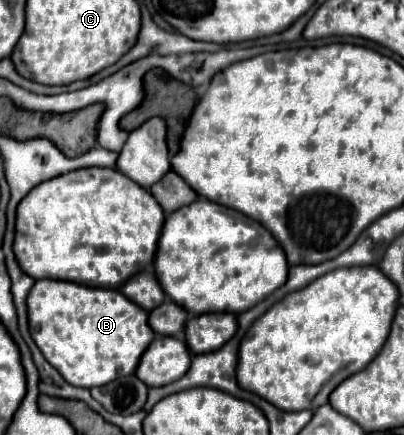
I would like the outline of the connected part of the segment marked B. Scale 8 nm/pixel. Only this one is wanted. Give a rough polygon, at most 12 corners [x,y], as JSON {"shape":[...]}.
{"shape":[[49,278],[31,336],[69,384],[133,374],[155,336],[119,290]]}

